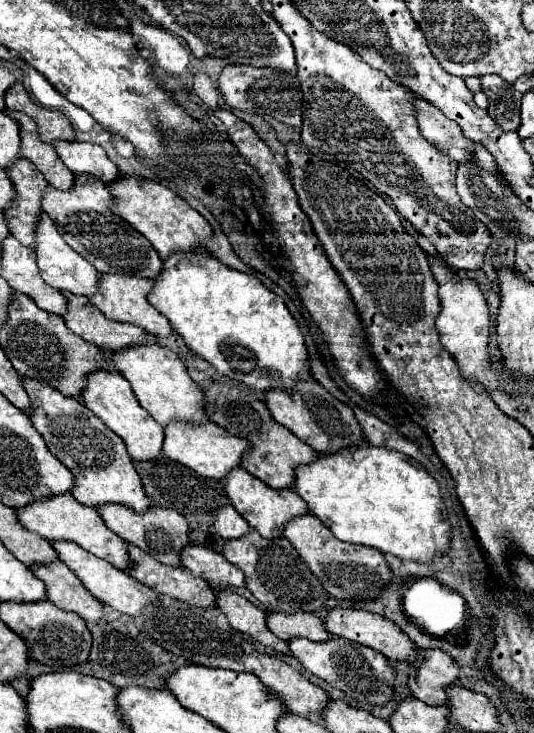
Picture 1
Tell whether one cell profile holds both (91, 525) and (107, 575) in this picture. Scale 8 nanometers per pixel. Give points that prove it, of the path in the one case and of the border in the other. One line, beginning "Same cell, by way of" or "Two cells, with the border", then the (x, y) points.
Two cells, with the border (52, 542), (66, 540), (77, 543), (82, 549), (93, 553), (100, 559), (104, 559), (104, 561), (107, 561), (114, 567), (130, 572)

